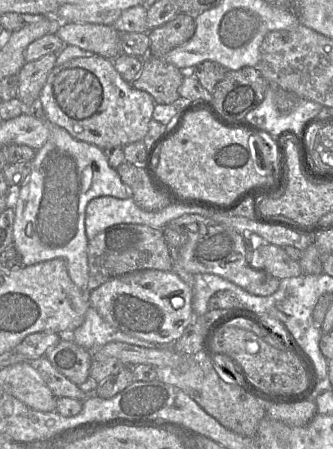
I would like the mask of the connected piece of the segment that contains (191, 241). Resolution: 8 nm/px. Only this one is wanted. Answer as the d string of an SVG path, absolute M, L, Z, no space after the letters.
M187 214L171 220L167 227L179 233L188 230L187 242L181 248L182 267L192 274L218 275L257 296L270 296L278 290L280 280L264 269L255 269L248 263L248 242L227 226L199 214Z

